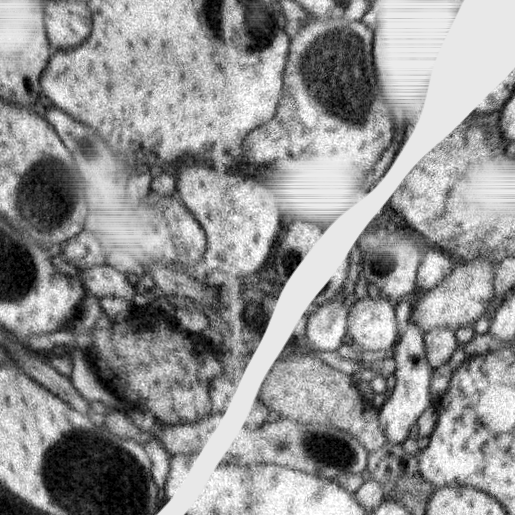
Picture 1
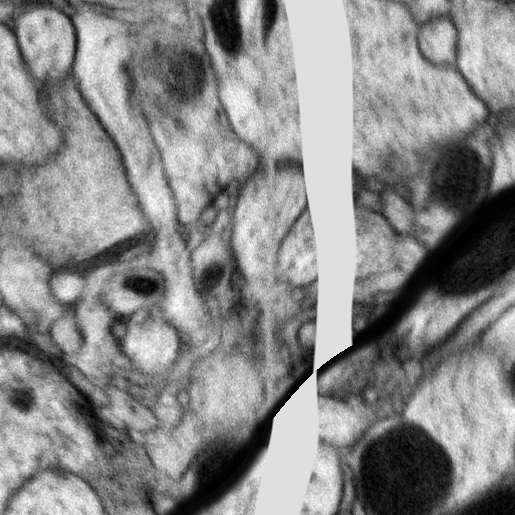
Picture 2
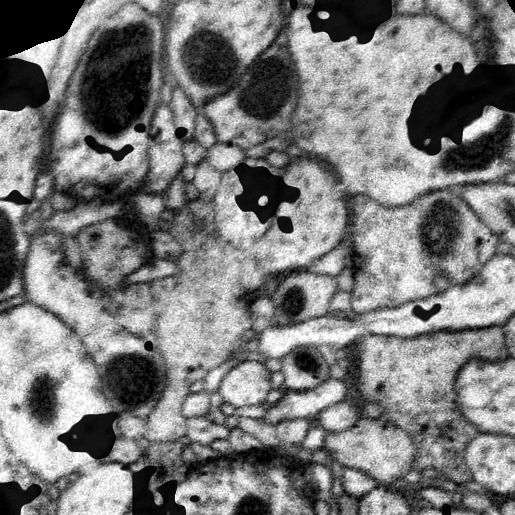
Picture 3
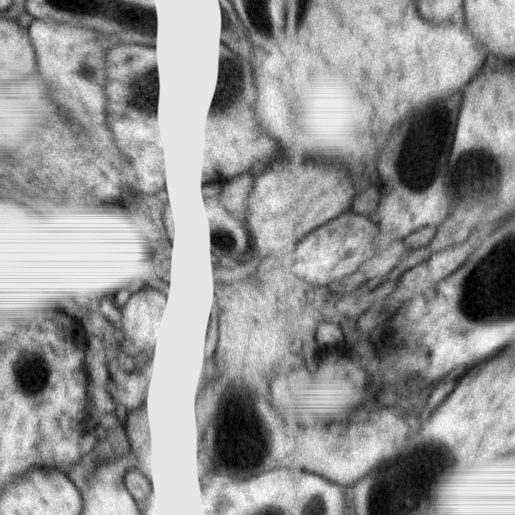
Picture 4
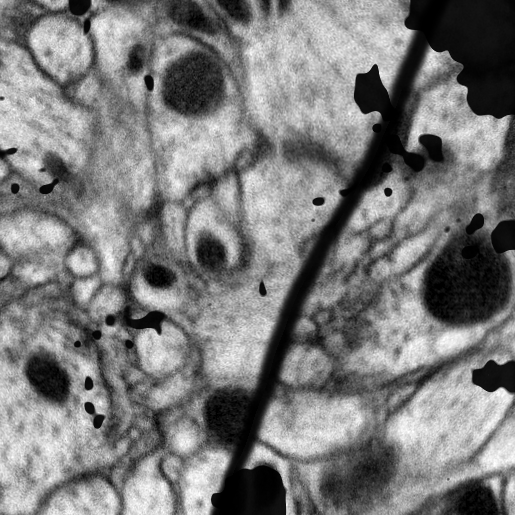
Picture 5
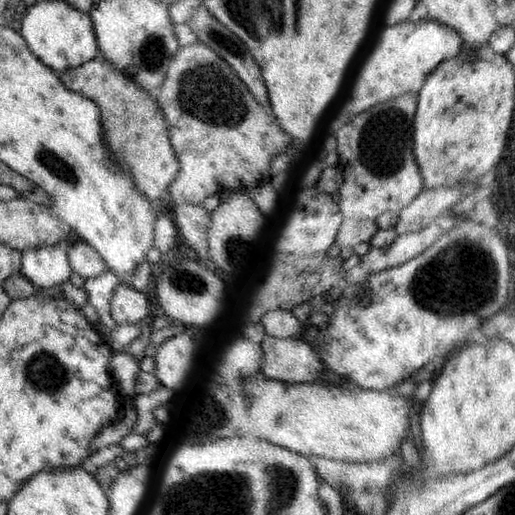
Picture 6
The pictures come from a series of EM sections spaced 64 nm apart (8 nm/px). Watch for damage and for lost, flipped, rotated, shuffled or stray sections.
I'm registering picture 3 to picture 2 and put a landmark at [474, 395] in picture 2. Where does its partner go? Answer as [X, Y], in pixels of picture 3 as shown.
[1, 140]

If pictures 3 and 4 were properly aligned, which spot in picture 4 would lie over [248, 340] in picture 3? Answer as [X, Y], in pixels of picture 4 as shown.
[222, 291]

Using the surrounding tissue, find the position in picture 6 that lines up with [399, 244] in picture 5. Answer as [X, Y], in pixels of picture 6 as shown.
[398, 240]

